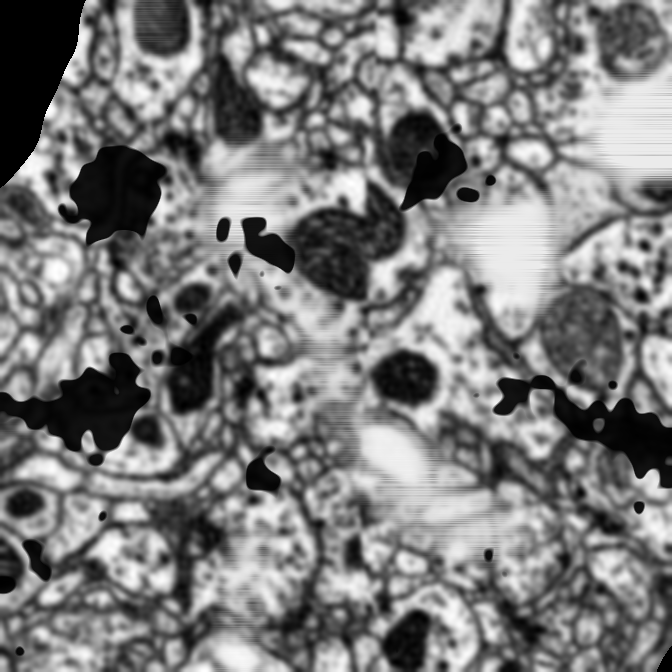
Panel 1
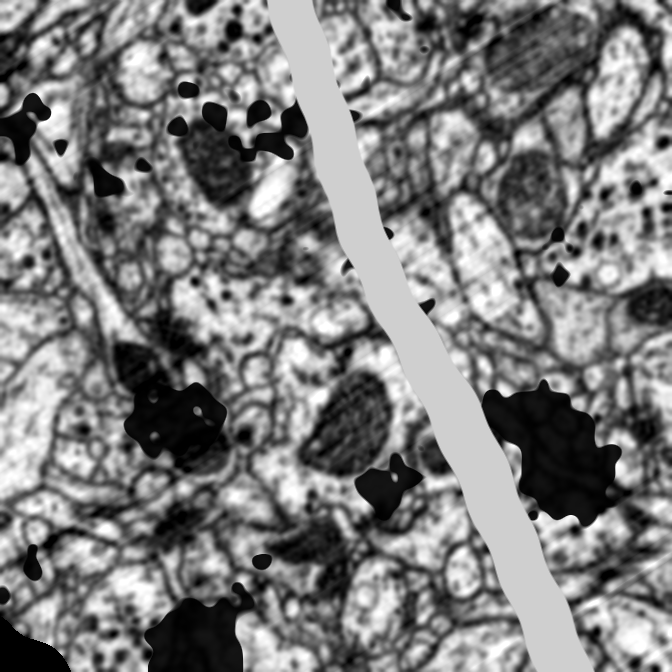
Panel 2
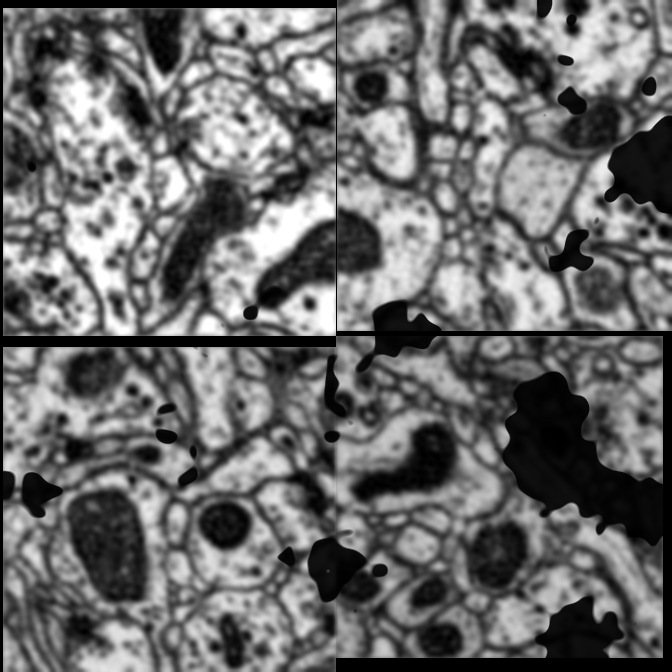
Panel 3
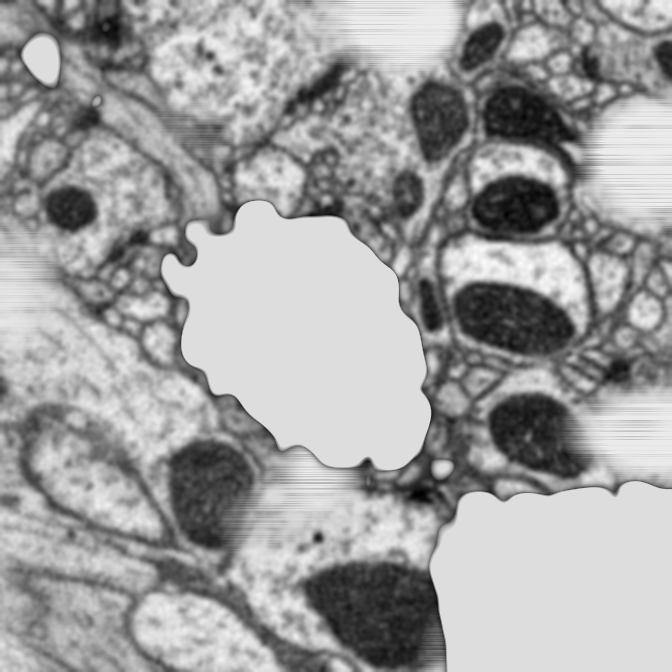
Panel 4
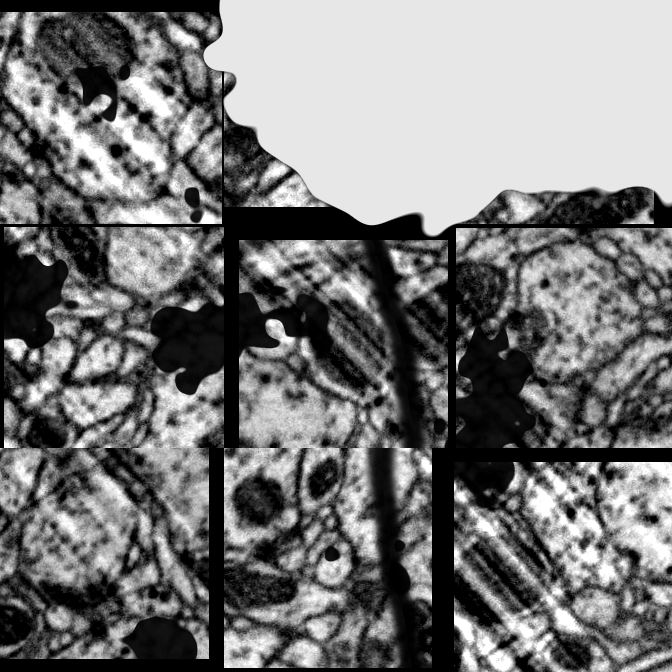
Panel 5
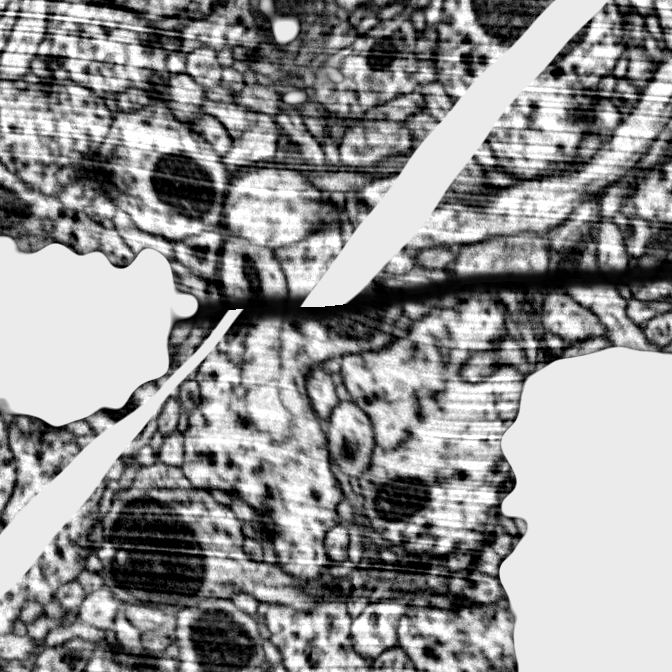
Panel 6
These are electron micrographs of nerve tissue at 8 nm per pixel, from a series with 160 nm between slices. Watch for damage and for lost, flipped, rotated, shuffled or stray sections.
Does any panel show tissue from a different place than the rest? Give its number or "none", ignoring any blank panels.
4

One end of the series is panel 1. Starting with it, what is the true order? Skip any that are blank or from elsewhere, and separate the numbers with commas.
1, 2, 3, 5, 6

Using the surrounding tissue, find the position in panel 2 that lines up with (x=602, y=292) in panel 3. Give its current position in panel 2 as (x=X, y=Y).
(x=530, y=193)

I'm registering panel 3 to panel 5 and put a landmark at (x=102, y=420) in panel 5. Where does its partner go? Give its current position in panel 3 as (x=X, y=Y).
(x=372, y=134)

